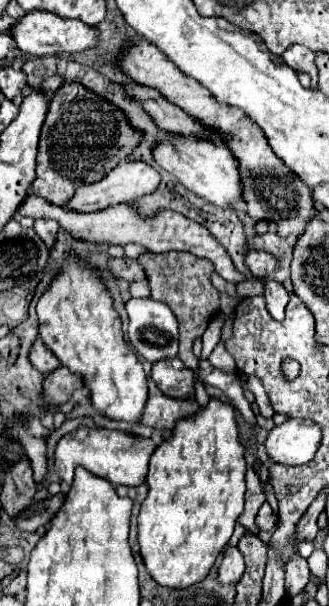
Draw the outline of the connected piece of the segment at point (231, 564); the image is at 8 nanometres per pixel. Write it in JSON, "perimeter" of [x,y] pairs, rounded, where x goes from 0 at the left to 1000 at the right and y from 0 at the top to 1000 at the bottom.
{"perimeter":[[[717,901],[693,904],[681,921],[675,921],[675,931],[669,931],[669,941],[663,941],[663,950],[669,950],[669,960],[675,964],[723,964],[723,957],[736,954],[742,947],[742,917],[729,914],[729,908]]]}

